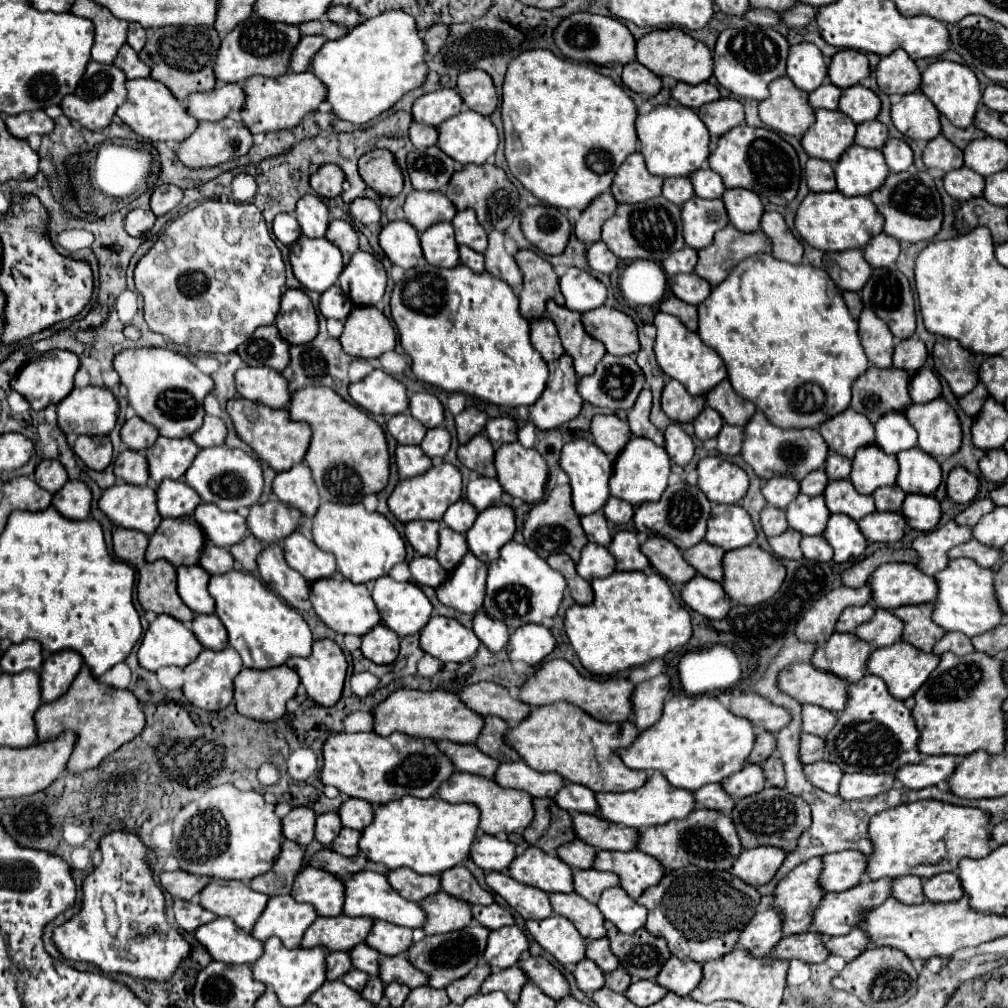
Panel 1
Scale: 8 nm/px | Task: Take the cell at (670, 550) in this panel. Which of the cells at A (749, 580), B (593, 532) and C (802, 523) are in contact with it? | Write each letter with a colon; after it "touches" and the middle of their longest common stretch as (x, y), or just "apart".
A: apart
B: apart
C: apart

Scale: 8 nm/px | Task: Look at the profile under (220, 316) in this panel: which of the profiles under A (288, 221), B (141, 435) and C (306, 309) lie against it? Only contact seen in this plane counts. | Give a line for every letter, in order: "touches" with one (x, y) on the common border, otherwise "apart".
A: touches (273, 236)
B: apart
C: touches (279, 306)

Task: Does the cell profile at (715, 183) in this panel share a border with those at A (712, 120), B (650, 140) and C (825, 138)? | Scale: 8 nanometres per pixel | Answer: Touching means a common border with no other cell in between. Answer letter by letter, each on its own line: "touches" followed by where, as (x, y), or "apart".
A: apart
B: touches (698, 169)
C: apart

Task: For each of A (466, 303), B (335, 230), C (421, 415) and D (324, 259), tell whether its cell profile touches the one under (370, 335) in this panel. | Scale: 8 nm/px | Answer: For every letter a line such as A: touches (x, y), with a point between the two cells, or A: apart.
A: touches (394, 327)
B: apart
C: apart
D: apart

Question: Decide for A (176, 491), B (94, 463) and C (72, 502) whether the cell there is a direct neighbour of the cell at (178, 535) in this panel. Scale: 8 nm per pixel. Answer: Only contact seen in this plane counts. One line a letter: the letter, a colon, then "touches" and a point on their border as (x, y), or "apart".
A: touches (177, 517)
B: apart
C: apart

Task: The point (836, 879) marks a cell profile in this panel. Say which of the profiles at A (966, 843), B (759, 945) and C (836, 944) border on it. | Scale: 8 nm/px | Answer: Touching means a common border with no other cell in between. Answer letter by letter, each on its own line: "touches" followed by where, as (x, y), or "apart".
A: touches (864, 867)
B: apart
C: apart

